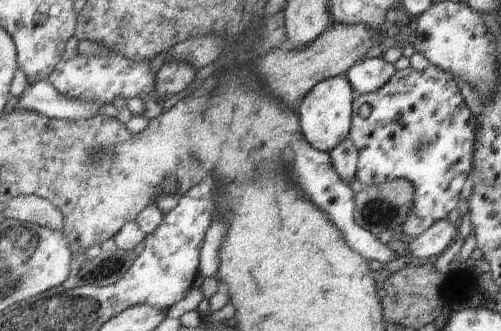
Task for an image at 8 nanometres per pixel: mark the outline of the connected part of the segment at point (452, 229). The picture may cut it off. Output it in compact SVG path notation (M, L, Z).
M446 218L434 222L427 230L407 243L407 255L411 258L439 256L458 237L457 223Z

